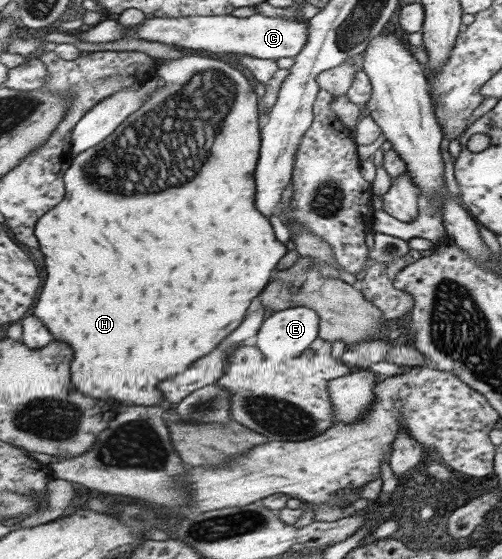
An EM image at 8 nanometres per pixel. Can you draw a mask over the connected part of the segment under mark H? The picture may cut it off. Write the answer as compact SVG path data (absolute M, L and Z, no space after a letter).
M185 56L171 60L163 68L158 68L157 73L165 80L164 86L152 92L152 97L147 99L139 110L128 116L117 131L103 143L76 155L74 164L64 176L66 188L69 188L65 200L57 208L53 208L53 212L48 212L49 216L43 215L36 224L36 237L41 240L40 248L49 256L49 260L45 262L45 292L41 292L39 296L35 314L45 322L45 326L55 334L57 340L73 344L77 356L72 384L87 396L108 401L117 400L118 408L127 405L155 406L163 399L166 400L157 384L187 370L196 360L215 350L217 344L229 336L229 332L237 330L251 306L251 300L260 296L264 288L275 278L271 277L271 274L277 268L279 260L287 254L287 246L277 240L269 219L261 216L261 212L255 208L256 168L260 162L262 147L257 104L259 96L255 92L255 87L251 86L251 82L237 68L205 56Z

